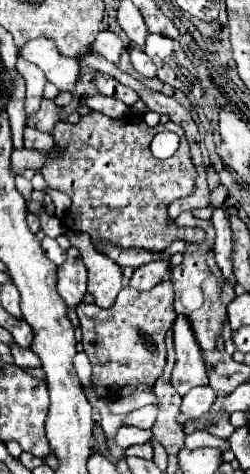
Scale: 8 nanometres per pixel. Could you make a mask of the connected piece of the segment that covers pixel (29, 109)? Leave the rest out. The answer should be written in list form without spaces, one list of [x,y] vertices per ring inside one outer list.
[[[18,61],[18,71],[26,79],[26,113],[36,113],[48,81],[43,71],[28,61]]]

